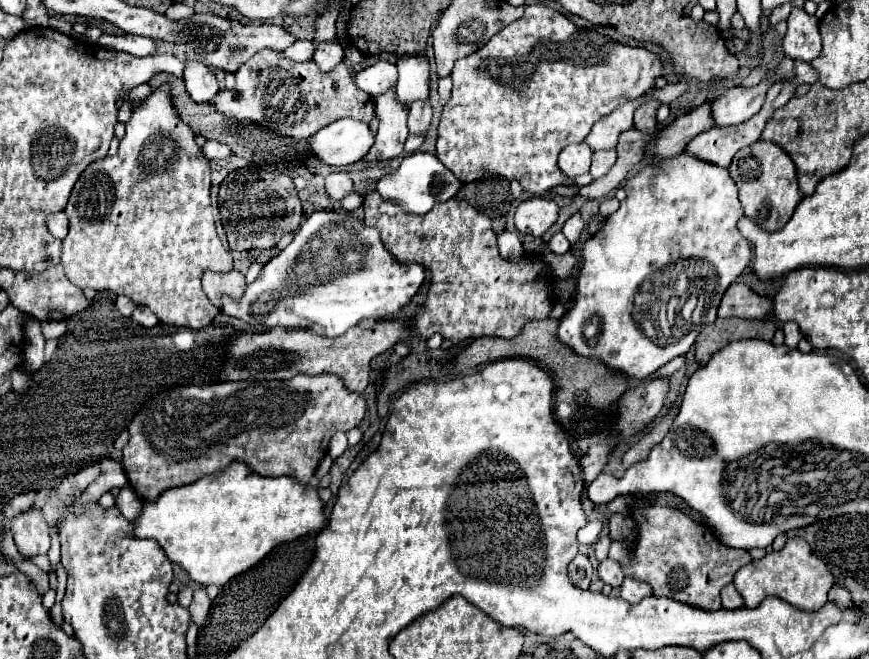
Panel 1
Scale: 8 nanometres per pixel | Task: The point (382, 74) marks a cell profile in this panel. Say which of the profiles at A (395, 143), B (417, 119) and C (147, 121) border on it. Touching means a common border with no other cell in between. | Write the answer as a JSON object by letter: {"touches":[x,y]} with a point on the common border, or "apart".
{"A":{"touches":[384,92]},"B":"apart","C":"apart"}

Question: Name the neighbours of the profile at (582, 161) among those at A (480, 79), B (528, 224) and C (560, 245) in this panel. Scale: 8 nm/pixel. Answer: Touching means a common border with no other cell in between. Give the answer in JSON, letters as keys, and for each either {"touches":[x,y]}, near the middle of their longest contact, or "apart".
{"A":{"touches":[561,152]},"B":"apart","C":"apart"}

